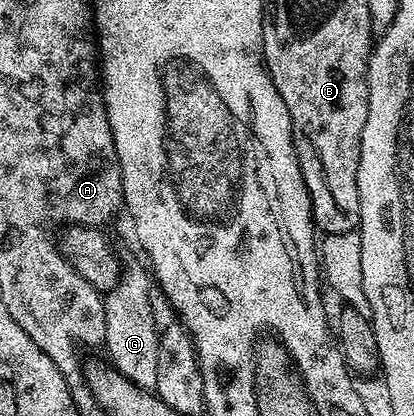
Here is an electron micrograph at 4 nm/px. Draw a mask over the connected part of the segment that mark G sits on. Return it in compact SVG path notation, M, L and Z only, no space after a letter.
M124 258L117 285L106 292L105 305L105 352L111 366L116 367L129 381L144 389L157 385L157 349L159 348L160 324L155 324L155 307L151 304L153 279L148 268L135 259Z

